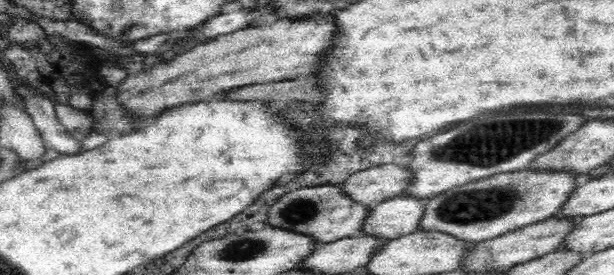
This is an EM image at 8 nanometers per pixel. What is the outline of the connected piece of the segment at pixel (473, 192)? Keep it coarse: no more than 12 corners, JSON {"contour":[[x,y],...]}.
{"contour":[[530,169],[429,198],[420,229],[486,241],[556,216],[580,176]]}

